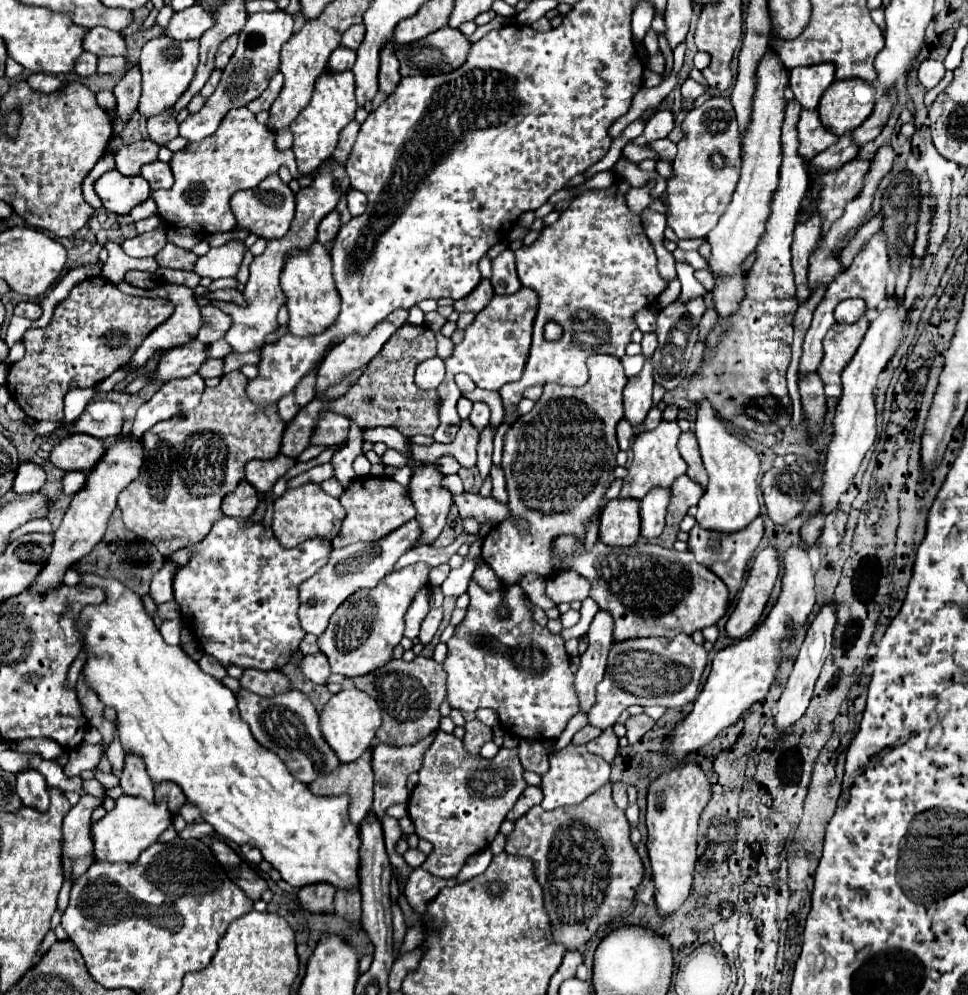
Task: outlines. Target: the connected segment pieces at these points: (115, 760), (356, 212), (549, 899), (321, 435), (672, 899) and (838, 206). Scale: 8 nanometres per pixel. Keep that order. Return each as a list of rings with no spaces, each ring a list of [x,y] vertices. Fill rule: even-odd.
[[[116,736],[114,742],[112,742],[112,768],[114,770],[122,770],[124,768],[124,752],[118,746],[120,746],[120,740]]]
[[[350,190],[348,192],[348,210],[352,216],[360,216],[366,210],[366,196],[360,190]]]
[[[602,786],[576,806],[560,806],[556,810],[542,810],[532,806],[522,818],[514,822],[512,834],[506,836],[506,852],[520,858],[530,858],[534,876],[544,892],[544,908],[550,914],[552,940],[566,946],[566,950],[580,950],[596,930],[614,916],[632,906],[638,884],[644,878],[642,860],[630,842],[630,824],[622,810],[612,800],[612,786]]]
[[[324,414],[314,430],[314,436],[310,440],[310,444],[338,444],[344,442],[348,436],[348,428],[350,428],[350,420],[346,416],[340,414]]]
[[[696,762],[660,774],[648,788],[648,856],[652,864],[652,882],[656,888],[658,916],[674,914],[690,894],[696,864],[696,830],[698,818],[710,800],[710,782]]]
[[[854,158],[846,162],[840,170],[832,170],[822,176],[822,192],[818,196],[818,212],[822,216],[822,232],[832,226],[844,212],[844,204],[852,200],[860,188],[862,178],[868,172],[870,162]]]

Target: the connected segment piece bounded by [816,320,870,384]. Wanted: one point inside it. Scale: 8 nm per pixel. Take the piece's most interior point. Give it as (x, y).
(841, 343)

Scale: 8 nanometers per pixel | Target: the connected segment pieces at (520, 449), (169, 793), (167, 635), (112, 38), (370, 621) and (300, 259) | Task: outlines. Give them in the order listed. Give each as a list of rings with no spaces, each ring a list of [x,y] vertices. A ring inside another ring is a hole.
[[[594,354],[592,358],[588,358],[588,372],[588,384],[580,388],[546,384],[534,408],[528,414],[520,416],[506,432],[502,468],[506,474],[508,506],[512,516],[520,516],[530,522],[530,532],[522,534],[514,528],[512,522],[500,522],[488,532],[488,536],[484,536],[480,558],[494,570],[494,574],[502,582],[502,588],[518,584],[522,576],[530,572],[542,578],[554,576],[558,572],[552,562],[556,538],[572,534],[578,540],[576,554],[580,554],[580,546],[586,538],[586,526],[594,518],[598,518],[604,508],[604,494],[614,482],[616,454],[620,450],[616,442],[616,424],[624,416],[622,390],[626,386],[626,374],[620,360],[608,354]]]
[[[164,782],[164,784],[156,786],[156,802],[162,802],[162,800],[166,800],[168,812],[178,814],[180,808],[184,806],[184,802],[186,802],[186,796],[182,794],[180,786],[176,786],[172,782]]]
[[[164,620],[160,626],[160,634],[168,644],[180,644],[180,630],[182,630],[182,620]]]
[[[96,26],[84,38],[84,50],[102,56],[126,56],[126,40],[120,32],[112,32],[108,28]]]
[[[424,562],[394,570],[386,574],[378,586],[360,588],[338,606],[336,614],[332,614],[330,618],[326,632],[318,638],[318,646],[328,656],[332,672],[352,678],[368,674],[384,666],[392,658],[394,646],[404,636],[404,614],[412,604],[412,598],[428,584],[430,570],[432,568]]]
[[[314,242],[308,250],[290,250],[286,254],[284,268],[280,274],[280,286],[286,294],[286,306],[290,312],[288,320],[290,334],[296,336],[320,334],[326,330],[326,326],[334,324],[336,314],[340,312],[340,296],[332,280],[330,252],[320,242]]]

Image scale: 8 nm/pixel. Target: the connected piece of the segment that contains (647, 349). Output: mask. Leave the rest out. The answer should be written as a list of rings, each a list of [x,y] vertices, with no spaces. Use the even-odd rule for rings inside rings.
[[[646,332],[646,334],[644,334],[644,338],[642,338],[642,354],[644,354],[646,358],[650,358],[650,356],[654,354],[656,346],[658,346],[656,332]]]

